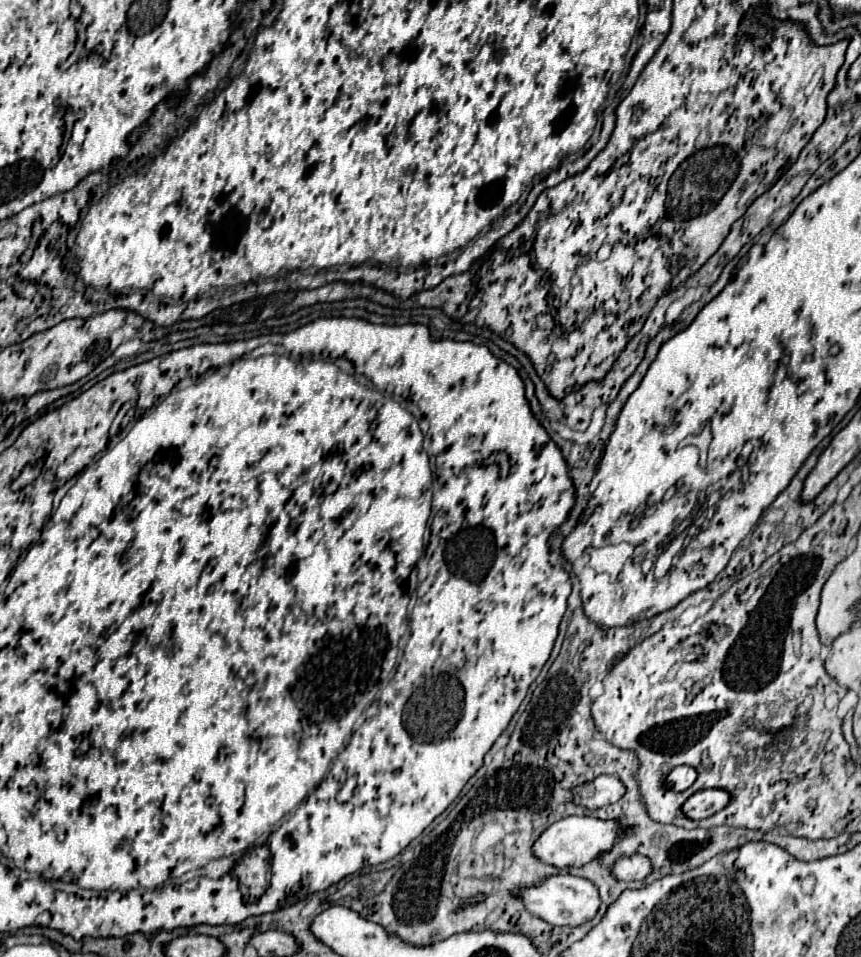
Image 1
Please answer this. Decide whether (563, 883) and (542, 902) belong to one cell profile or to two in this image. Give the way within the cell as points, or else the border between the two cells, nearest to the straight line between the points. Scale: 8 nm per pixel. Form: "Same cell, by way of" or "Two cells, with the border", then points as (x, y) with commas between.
Same cell, by way of (552, 894)

